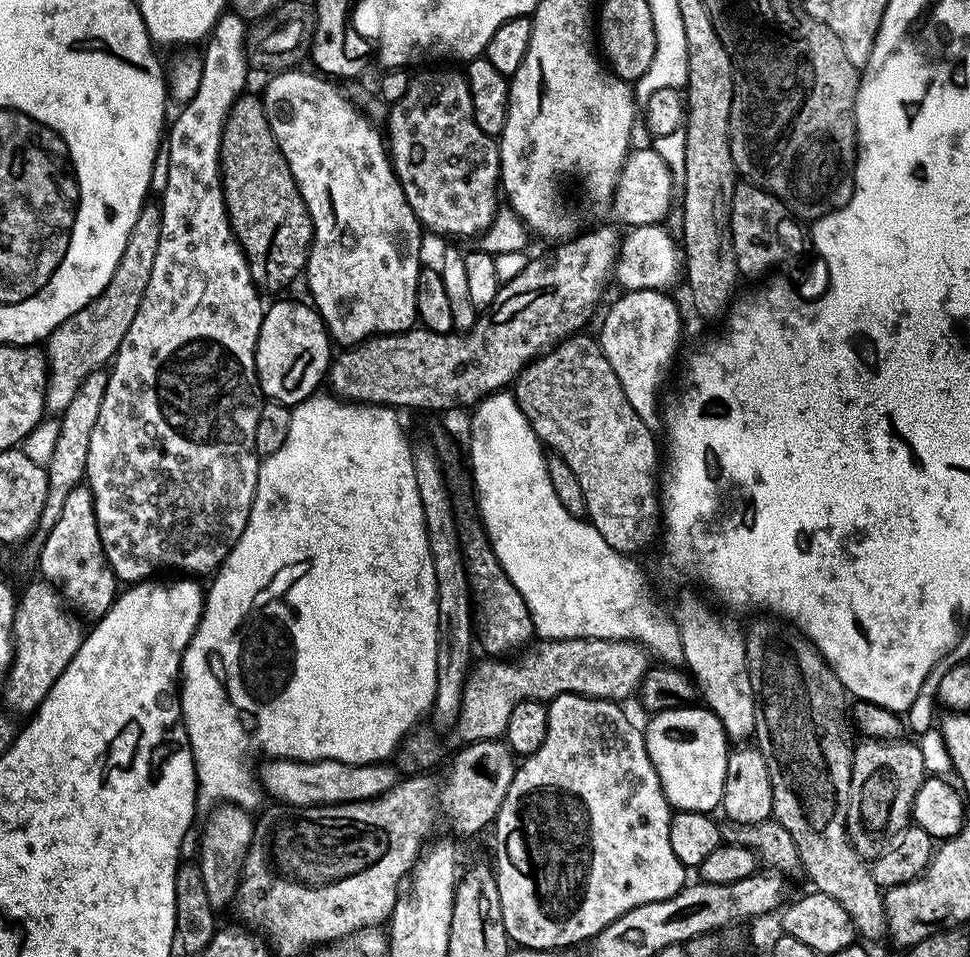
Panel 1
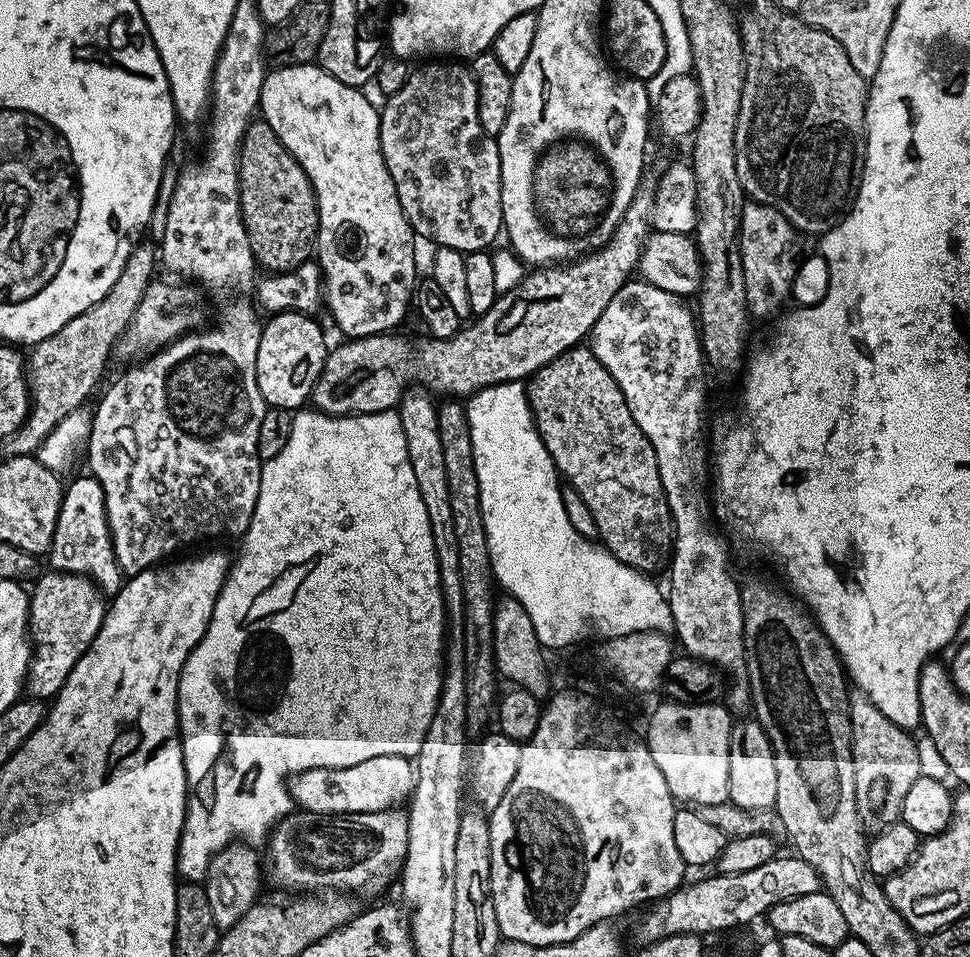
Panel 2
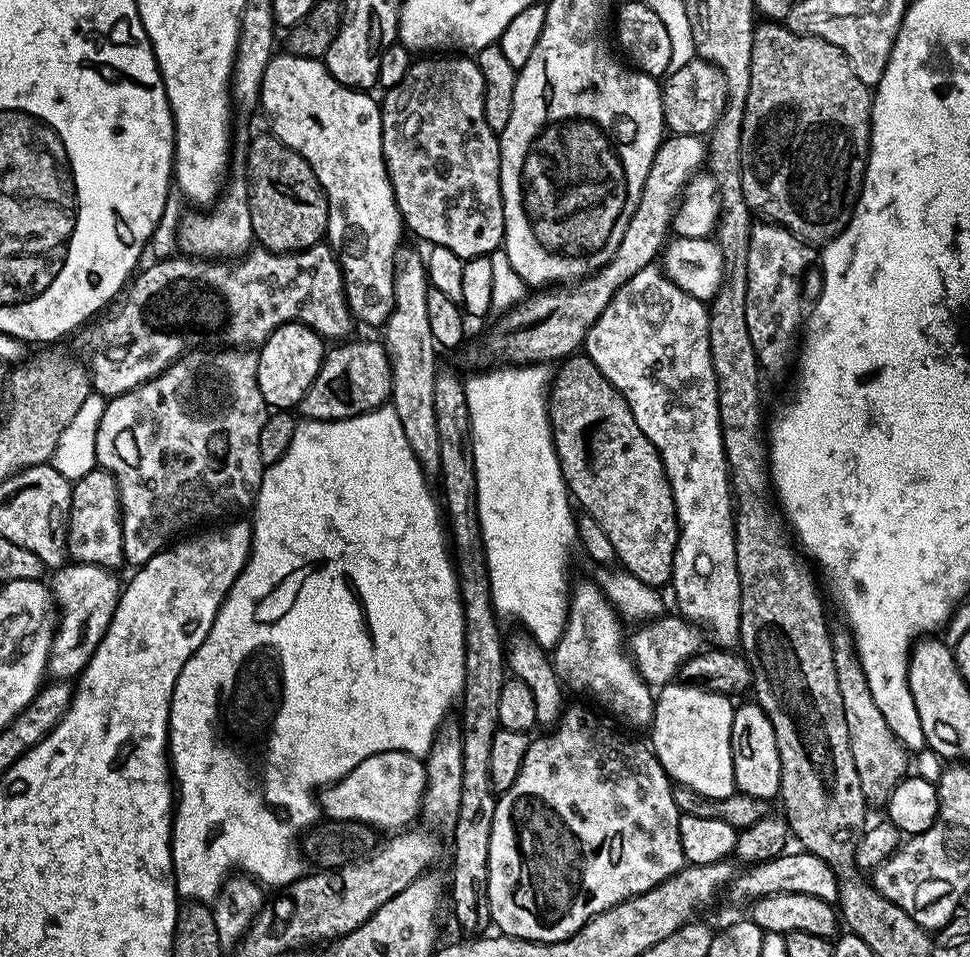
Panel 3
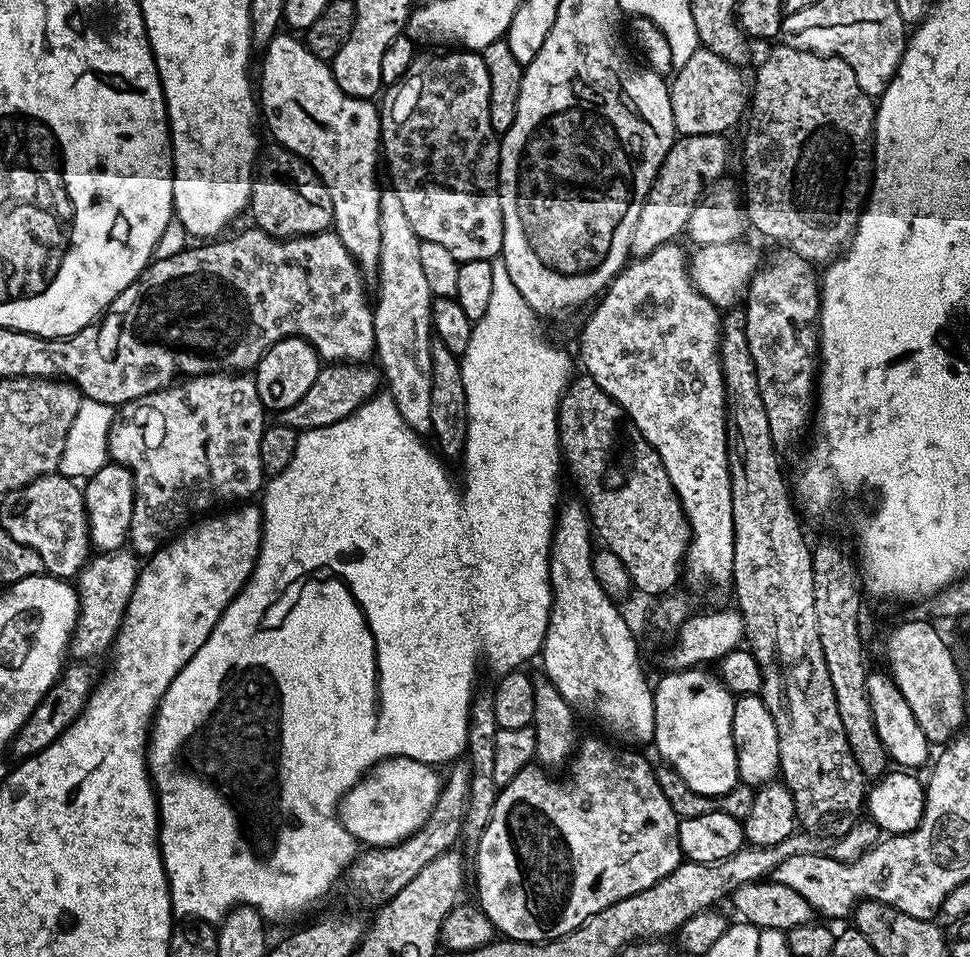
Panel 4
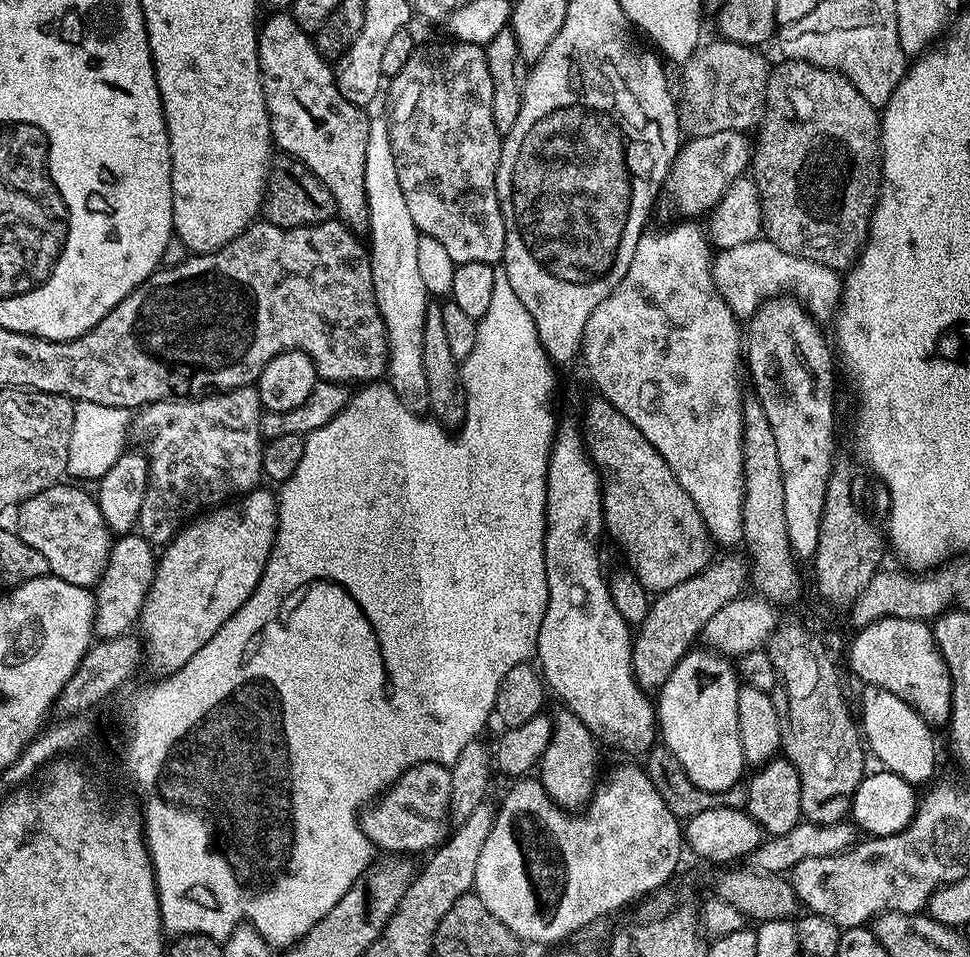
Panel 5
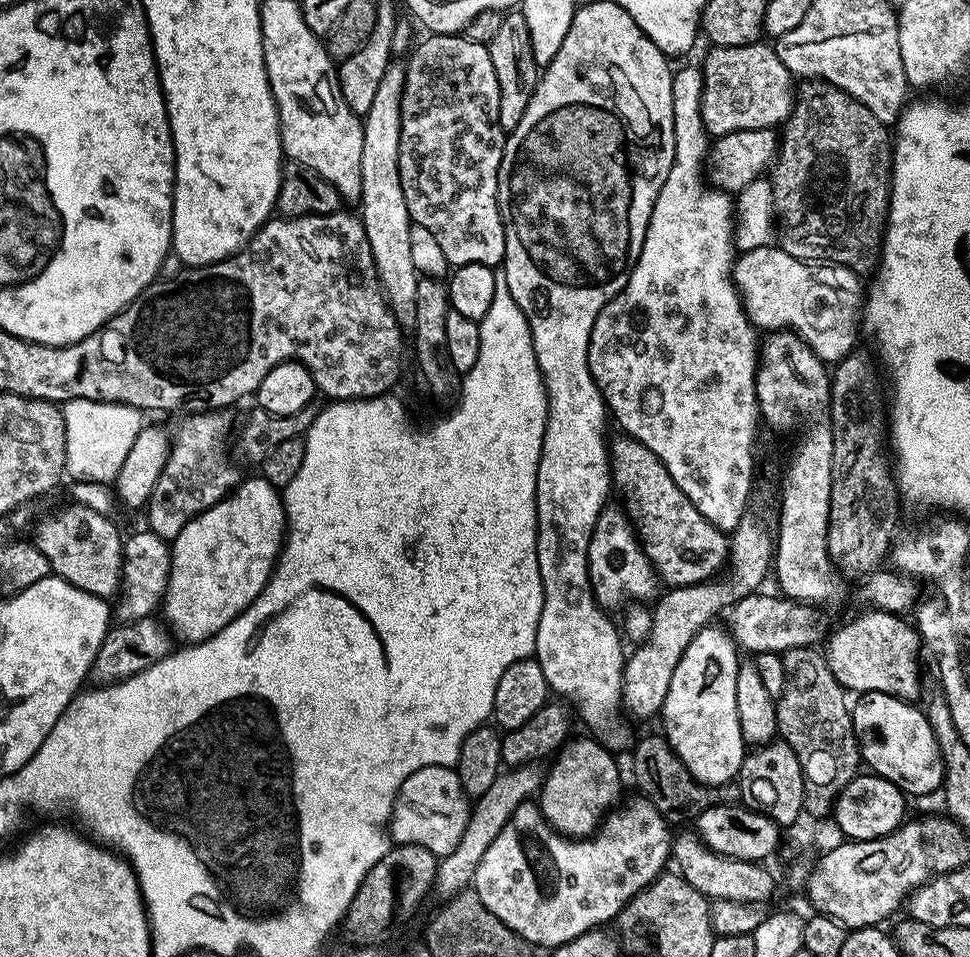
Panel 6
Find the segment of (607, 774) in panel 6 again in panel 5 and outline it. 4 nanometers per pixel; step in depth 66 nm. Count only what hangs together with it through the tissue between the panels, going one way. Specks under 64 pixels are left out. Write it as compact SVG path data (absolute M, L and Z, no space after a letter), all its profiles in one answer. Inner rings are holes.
M563 706L557 708L557 712L551 713L550 746L546 746L546 754L542 754L540 759L538 779L548 797L559 808L580 810L587 805L592 799L593 792L596 791L598 777L601 775L600 752L602 753L602 748L592 731L570 709Z

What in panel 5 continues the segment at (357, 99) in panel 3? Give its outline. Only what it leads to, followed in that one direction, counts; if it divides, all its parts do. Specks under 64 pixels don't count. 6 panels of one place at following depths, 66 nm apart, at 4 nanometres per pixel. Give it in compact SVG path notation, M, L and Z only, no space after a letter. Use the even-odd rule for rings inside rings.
M277 11L265 24L263 21L258 32L258 51L260 75L264 82L268 117L272 120L275 147L292 159L301 160L328 187L330 194L334 194L337 213L345 224L356 230L367 229L366 140L369 117L365 109L354 106L346 102L346 98L342 98L329 61L320 57L313 37L302 31L298 22L287 11Z

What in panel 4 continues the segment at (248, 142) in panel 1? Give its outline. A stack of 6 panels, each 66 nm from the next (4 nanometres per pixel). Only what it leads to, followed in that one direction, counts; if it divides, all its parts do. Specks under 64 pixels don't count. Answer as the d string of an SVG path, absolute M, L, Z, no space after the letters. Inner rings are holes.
M287 150L275 151L265 151L255 169L250 201L251 223L280 240L329 231L333 227L334 202L320 175L298 154Z

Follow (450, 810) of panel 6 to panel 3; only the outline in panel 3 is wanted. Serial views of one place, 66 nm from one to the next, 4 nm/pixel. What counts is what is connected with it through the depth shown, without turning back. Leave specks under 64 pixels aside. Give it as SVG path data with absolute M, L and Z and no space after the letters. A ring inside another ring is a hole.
M383 752L358 762L350 774L325 787L319 793L318 803L323 815L329 816L327 819L332 822L367 824L373 830L404 830L415 821L412 820L415 816L421 815L425 790L426 770L421 757L405 752Z

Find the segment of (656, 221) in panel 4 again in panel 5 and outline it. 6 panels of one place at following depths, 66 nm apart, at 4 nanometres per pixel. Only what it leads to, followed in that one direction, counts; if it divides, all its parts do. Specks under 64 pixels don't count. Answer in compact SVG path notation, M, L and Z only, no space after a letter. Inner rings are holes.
M718 130L718 134L692 136L689 144L681 143L666 181L666 196L668 192L669 198L676 200L677 210L684 215L681 217L711 213L732 183L749 171L754 144L744 136L740 130Z

